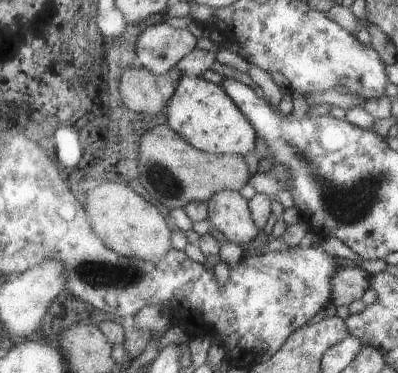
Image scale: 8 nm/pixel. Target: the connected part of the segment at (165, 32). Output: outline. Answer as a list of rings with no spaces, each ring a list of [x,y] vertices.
[[[158,18],[139,36],[134,66],[150,69],[158,76],[174,72],[178,62],[196,49],[197,39],[188,27],[174,28]]]

